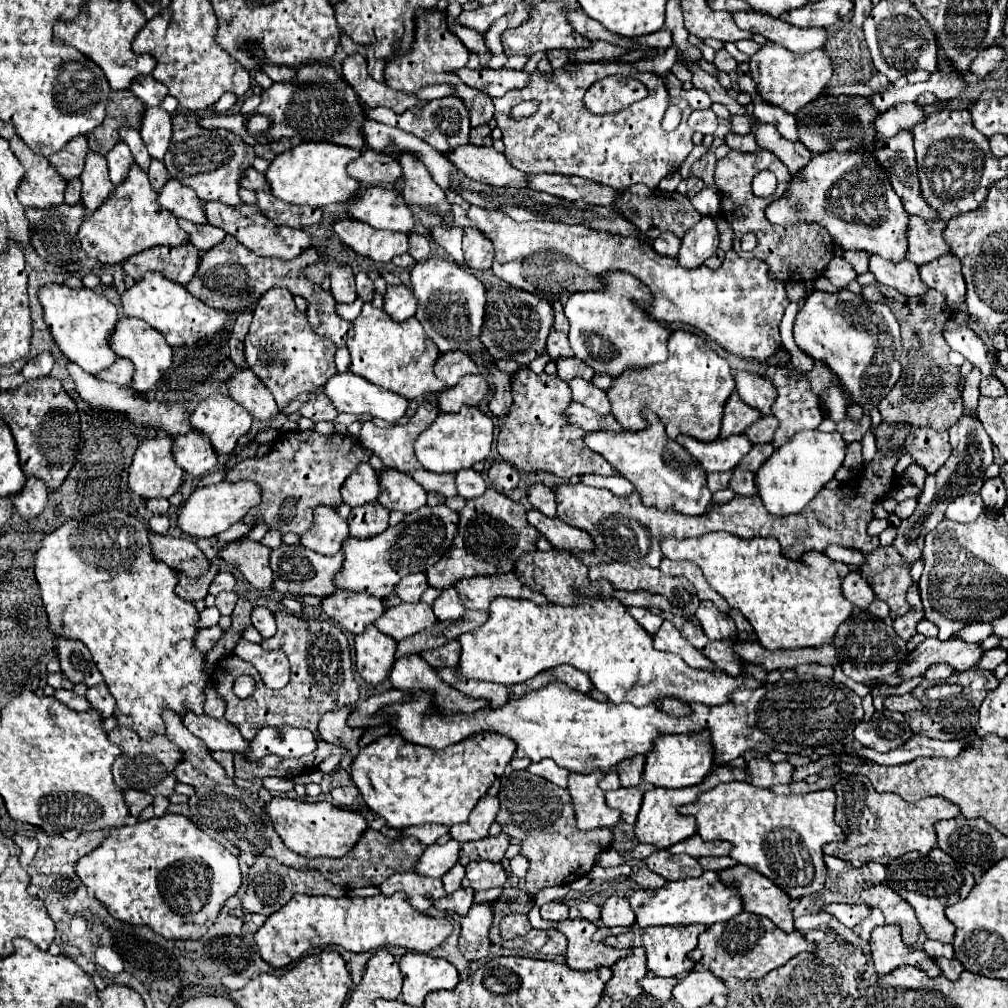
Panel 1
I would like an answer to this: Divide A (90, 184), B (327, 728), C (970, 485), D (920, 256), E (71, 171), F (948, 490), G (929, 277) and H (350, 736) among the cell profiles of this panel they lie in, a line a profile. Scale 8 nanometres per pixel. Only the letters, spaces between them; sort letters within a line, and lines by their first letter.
A
B H
C F
D
E
G

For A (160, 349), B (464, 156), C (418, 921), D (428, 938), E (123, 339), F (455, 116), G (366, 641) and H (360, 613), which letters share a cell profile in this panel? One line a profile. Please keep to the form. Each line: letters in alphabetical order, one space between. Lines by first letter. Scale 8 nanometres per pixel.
A E
B
C D
F
G
H

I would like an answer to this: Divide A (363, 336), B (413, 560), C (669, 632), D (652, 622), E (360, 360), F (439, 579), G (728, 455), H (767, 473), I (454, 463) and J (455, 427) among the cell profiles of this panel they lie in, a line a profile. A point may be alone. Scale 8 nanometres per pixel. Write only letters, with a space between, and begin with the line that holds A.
A E
B
C
D
F
G
H
I J

